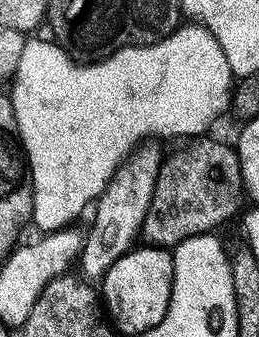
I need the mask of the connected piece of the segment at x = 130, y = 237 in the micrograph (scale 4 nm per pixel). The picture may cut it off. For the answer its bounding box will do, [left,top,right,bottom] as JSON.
[79,143,163,279]

